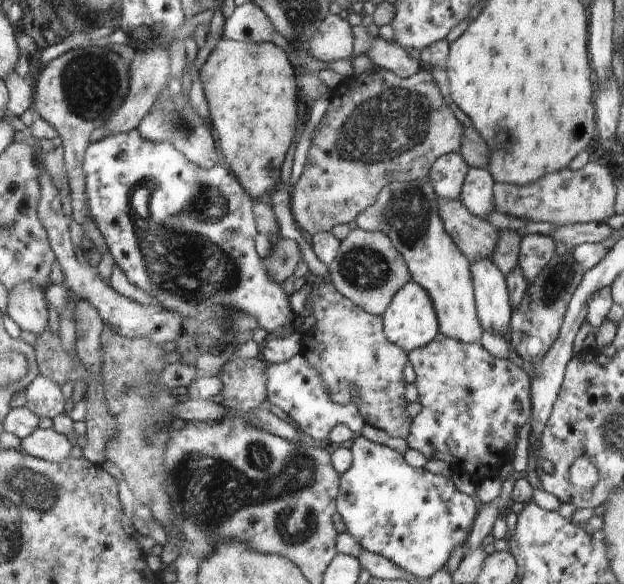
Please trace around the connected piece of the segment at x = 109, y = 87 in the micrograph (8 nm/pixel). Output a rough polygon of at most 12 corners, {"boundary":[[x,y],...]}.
{"boundary":[[88,46],[55,58],[35,108],[66,149],[73,219],[110,251],[89,211],[85,154],[131,89],[131,64]]}

